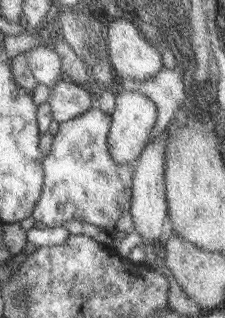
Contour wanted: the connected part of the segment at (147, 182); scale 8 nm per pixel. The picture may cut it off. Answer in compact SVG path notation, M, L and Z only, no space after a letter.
M168 129L158 138L148 141L146 148L140 154L140 158L133 164L131 185L131 220L135 225L135 232L140 234L140 247L150 249L154 242L159 241L162 234L164 219L168 217L167 199L165 195L164 171L166 162L166 141L168 141Z

